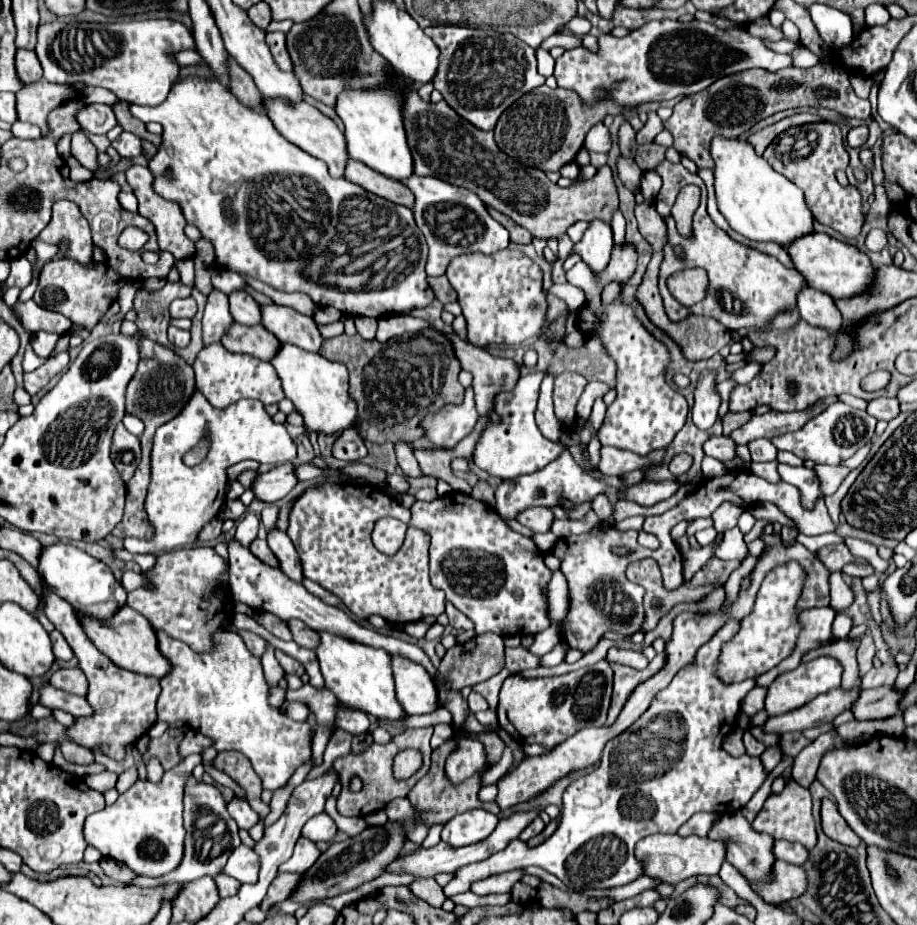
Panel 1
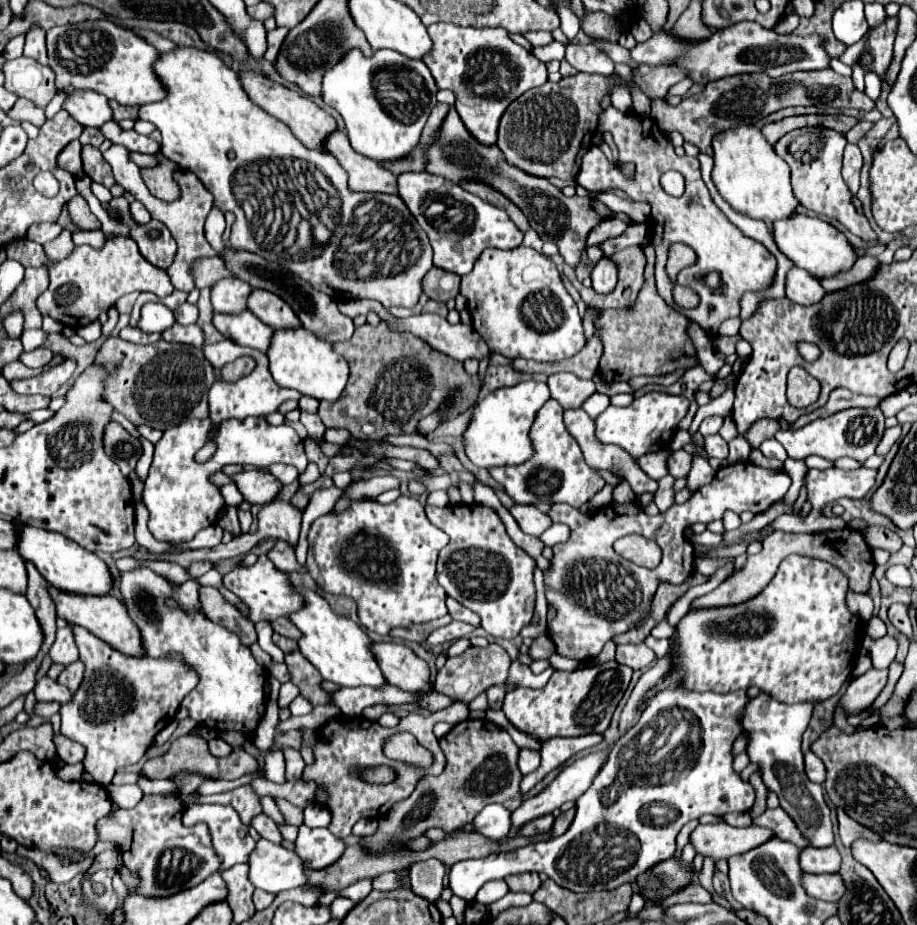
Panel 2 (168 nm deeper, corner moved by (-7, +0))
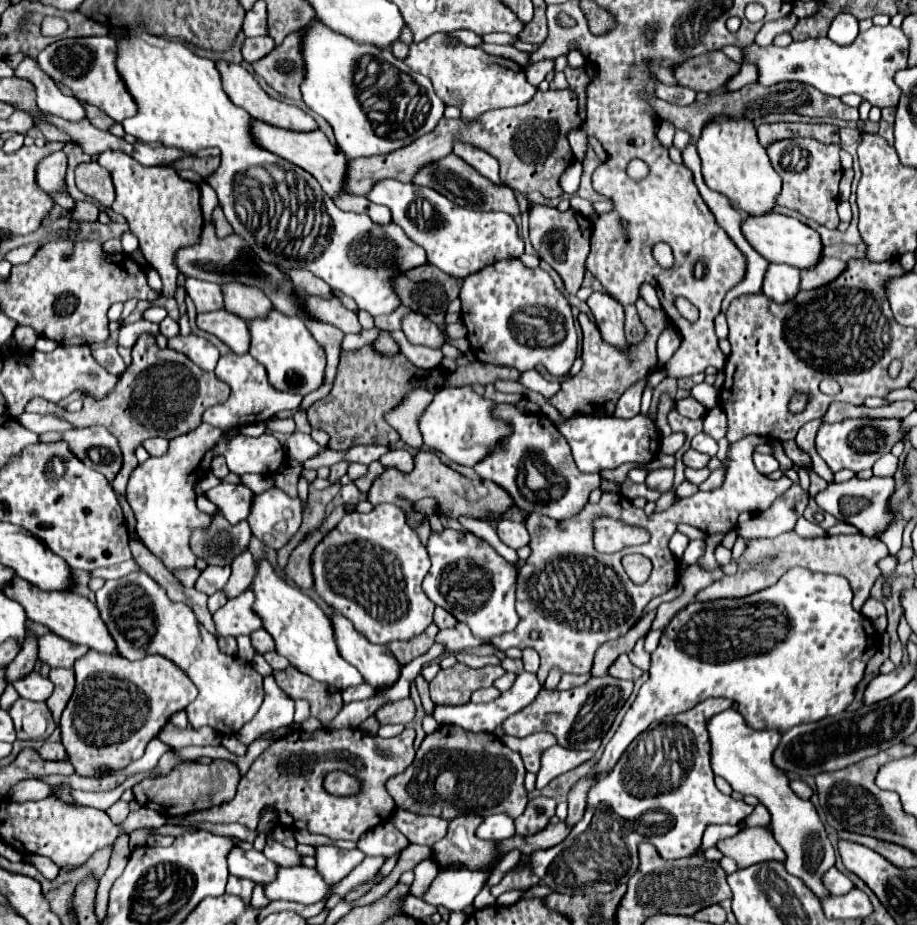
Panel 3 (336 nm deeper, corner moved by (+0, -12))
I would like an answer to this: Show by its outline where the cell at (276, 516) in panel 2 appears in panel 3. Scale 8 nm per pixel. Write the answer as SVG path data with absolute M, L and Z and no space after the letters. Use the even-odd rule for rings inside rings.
M270 488L254 494L248 524L252 534L266 546L286 546L302 524L304 504L300 498L290 498L280 488Z

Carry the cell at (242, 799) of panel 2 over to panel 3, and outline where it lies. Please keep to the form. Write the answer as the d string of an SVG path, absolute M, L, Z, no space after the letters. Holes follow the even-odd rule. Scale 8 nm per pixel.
M346 728L338 732L330 730L292 730L286 736L274 740L250 766L248 774L240 780L238 792L232 802L194 812L186 818L204 822L240 822L248 828L256 828L264 808L272 806L278 812L278 824L292 830L308 830L324 834L332 840L358 842L362 834L378 824L390 820L396 804L386 792L386 782L404 772L414 758L414 730L406 728L394 738L380 738L362 732L360 728ZM384 748L392 756L382 758L374 750ZM332 770L342 770L360 780L360 792L350 796L332 796L324 790L324 776Z

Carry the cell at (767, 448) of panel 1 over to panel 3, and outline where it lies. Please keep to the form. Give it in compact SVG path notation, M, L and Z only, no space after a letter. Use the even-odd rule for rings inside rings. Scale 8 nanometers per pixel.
M754 452L752 460L754 460L754 466L756 466L762 474L770 474L770 472L774 472L774 470L780 468L778 460L776 460L774 456L768 456L768 454L758 454L758 452Z

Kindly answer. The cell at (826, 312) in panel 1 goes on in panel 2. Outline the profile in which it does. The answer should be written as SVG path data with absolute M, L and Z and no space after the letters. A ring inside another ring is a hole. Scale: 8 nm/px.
M793 266L787 274L787 298L795 304L817 304L827 292L809 272Z

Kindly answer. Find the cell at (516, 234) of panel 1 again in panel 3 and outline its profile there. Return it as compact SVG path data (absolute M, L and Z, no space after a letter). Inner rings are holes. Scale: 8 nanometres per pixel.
M456 154L444 156L438 162L426 164L424 168L420 168L416 172L416 176L412 178L412 182L416 186L428 186L434 188L436 192L444 194L446 198L450 198L452 202L456 202L458 206L464 208L472 208L472 210L494 210L494 212L508 212L510 216L518 216L520 208L518 202L512 194L512 190L508 186L494 186L490 184L490 180L486 180L484 176L480 176L470 164L466 164L464 160L460 160Z

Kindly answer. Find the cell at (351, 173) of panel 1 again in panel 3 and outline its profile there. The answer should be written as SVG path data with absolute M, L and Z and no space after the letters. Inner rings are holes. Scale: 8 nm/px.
M252 118L252 140L256 140L256 144L260 144L260 148L292 162L294 166L300 166L306 172L310 172L328 196L334 198L336 194L342 192L344 176L346 176L346 156L340 152L340 148L332 146L320 130L292 132L292 130L276 128L272 124L264 124L264 122Z

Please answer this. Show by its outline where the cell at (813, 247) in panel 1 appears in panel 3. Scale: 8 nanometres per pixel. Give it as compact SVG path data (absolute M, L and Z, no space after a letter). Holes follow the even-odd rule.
M768 212L764 216L748 216L742 222L742 232L744 238L750 240L752 248L762 254L768 262L778 262L778 264L790 264L794 268L812 268L822 254L822 242L816 230L810 226L802 224L796 218Z

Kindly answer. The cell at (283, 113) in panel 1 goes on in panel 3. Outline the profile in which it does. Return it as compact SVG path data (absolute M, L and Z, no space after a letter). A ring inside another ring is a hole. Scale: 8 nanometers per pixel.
M216 60L216 68L218 68L220 76L222 76L222 86L224 86L224 92L228 94L228 98L230 98L236 106L244 108L252 118L264 120L264 122L268 122L268 124L272 124L272 126L278 126L278 128L300 130L300 132L308 132L308 130L316 130L316 128L318 128L316 122L314 122L314 118L308 116L306 112L302 112L300 108L270 98L270 96L260 88L260 84L254 80L254 76L252 76L246 68L242 68L242 66L234 64L234 62L226 62L226 60Z

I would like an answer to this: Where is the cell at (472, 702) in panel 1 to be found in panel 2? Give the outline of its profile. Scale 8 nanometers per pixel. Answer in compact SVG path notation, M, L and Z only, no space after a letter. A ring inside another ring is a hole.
M491 686L487 688L487 702L489 702L489 708L487 710L501 710L503 708L503 698L505 698L505 692L501 686Z

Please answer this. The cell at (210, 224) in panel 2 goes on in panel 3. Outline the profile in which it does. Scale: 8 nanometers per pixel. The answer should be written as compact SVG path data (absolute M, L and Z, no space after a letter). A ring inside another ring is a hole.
M206 182L200 184L200 192L202 192L202 214L204 214L204 220L208 220L208 218L212 218L212 210L216 208L218 198L216 198L214 188L208 186Z

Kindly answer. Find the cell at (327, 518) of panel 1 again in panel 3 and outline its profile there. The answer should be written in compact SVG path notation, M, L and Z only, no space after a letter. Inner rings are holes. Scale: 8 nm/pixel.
M378 504L372 512L350 512L342 522L316 546L312 558L314 588L324 602L346 616L360 634L374 644L386 644L392 640L410 640L422 634L432 624L434 604L422 590L422 580L430 570L430 558L420 544L418 534L408 526L404 512L394 504Z

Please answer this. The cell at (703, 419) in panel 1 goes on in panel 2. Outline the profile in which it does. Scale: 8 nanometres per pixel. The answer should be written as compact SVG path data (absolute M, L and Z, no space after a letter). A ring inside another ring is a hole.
M709 416L709 418L705 418L705 420L701 422L699 432L701 432L703 436L717 434L717 432L719 432L719 428L721 428L721 424L723 424L723 418L721 418L721 416Z

